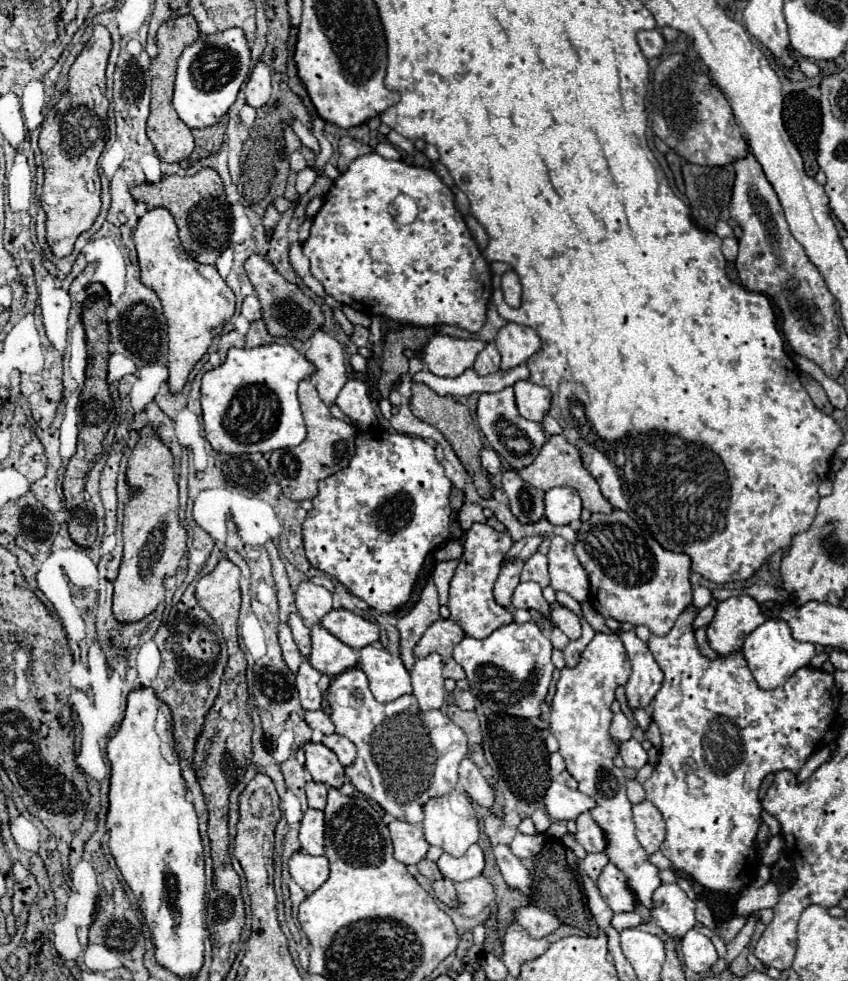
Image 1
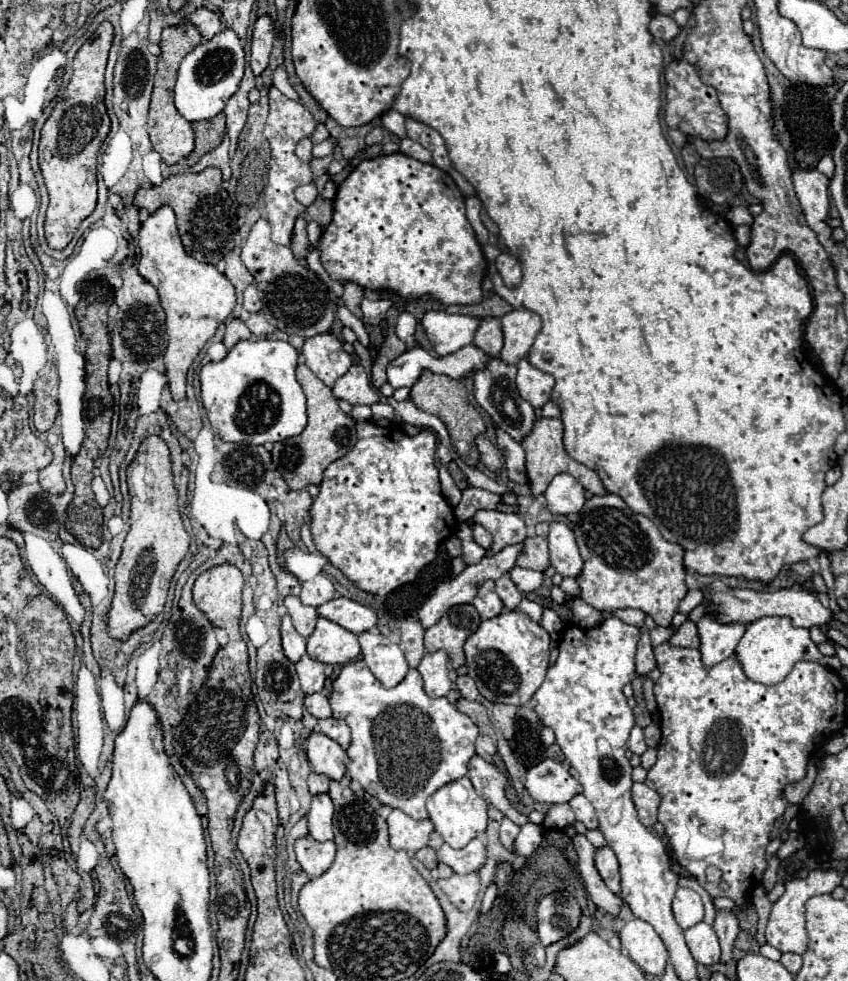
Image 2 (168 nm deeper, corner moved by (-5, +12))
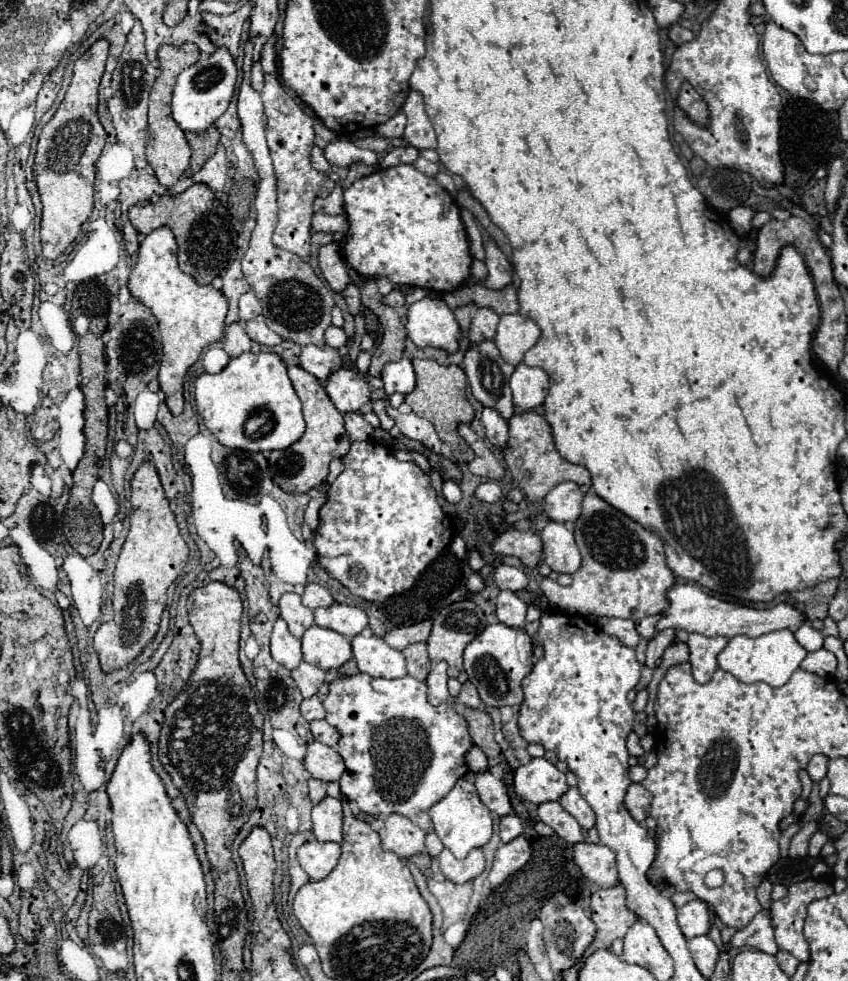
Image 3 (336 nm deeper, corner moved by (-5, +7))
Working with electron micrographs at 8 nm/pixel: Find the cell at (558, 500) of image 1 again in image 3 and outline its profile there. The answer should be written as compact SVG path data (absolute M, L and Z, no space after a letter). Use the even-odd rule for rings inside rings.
M561 482L557 484L541 502L543 512L553 520L553 522L575 522L577 516L581 514L581 502L583 502L583 492L579 484L575 482Z

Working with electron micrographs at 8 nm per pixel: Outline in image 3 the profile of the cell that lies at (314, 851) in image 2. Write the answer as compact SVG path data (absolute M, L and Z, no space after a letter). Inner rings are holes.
M309 840L297 850L297 860L311 880L323 880L339 860L339 844Z

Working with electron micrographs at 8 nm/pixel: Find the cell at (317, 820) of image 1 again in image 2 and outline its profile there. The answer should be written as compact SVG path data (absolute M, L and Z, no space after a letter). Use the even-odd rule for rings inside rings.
M327 793L313 795L307 821L309 821L309 835L313 839L317 841L333 839L333 801Z

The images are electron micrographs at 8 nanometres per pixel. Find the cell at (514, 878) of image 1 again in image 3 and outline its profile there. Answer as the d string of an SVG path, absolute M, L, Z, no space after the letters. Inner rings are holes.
M503 816L499 822L499 836L503 842L511 842L513 838L517 838L523 832L521 820L517 816Z

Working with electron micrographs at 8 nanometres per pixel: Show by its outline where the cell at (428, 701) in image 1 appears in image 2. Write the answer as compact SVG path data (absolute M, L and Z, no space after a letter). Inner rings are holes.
M437 651L437 653L427 653L417 671L421 673L425 681L425 693L429 697L447 697L451 691L451 681L447 677L447 653Z

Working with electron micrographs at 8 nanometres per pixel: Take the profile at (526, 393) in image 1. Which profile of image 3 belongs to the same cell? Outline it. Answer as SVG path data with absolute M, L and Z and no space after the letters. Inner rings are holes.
M519 364L511 376L513 402L521 410L533 410L543 404L549 392L549 376L541 368Z

